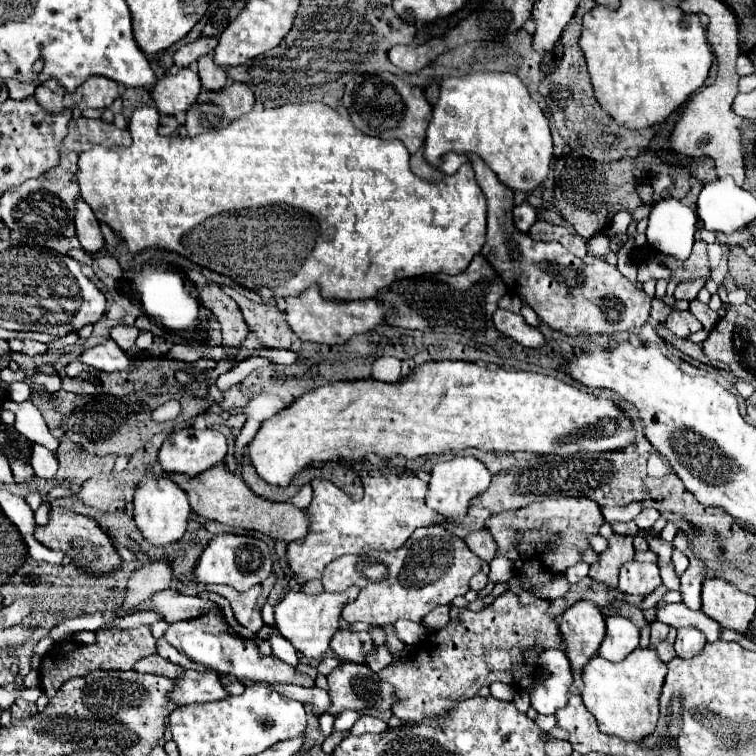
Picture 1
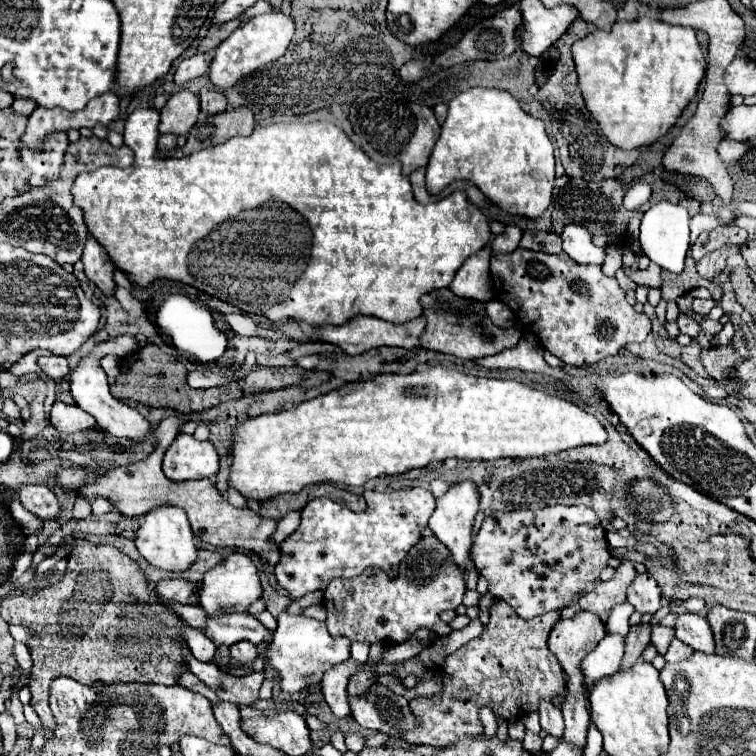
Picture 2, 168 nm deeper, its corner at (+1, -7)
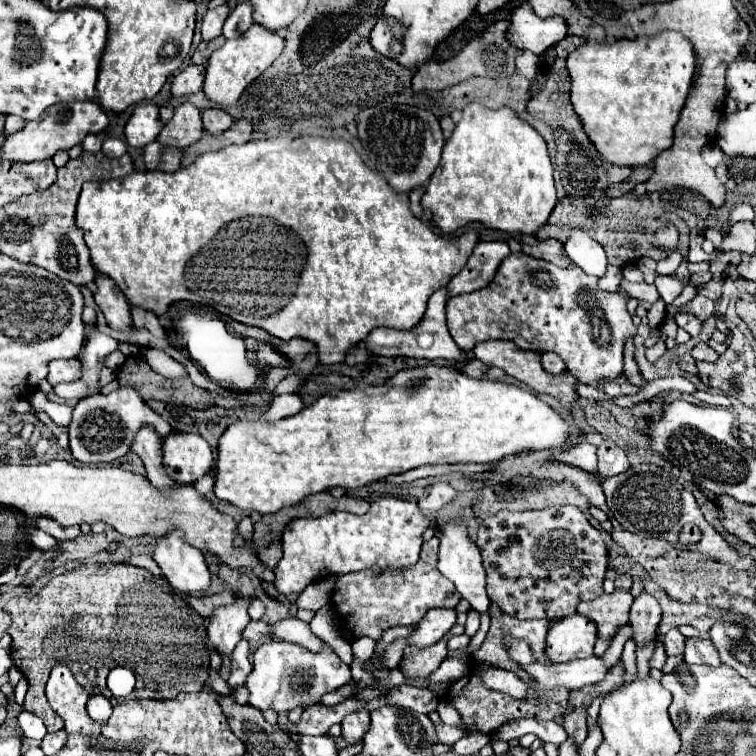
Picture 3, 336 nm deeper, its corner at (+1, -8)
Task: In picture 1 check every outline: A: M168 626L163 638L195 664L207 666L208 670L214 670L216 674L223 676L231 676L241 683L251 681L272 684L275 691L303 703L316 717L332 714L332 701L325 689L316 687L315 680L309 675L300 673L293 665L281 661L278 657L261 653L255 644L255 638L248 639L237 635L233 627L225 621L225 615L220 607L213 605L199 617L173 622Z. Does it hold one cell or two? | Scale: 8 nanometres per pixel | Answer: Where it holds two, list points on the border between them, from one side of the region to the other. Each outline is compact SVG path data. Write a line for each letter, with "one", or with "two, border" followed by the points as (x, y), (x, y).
A: two, border (272, 684), (277, 682), (307, 687), (314, 686)

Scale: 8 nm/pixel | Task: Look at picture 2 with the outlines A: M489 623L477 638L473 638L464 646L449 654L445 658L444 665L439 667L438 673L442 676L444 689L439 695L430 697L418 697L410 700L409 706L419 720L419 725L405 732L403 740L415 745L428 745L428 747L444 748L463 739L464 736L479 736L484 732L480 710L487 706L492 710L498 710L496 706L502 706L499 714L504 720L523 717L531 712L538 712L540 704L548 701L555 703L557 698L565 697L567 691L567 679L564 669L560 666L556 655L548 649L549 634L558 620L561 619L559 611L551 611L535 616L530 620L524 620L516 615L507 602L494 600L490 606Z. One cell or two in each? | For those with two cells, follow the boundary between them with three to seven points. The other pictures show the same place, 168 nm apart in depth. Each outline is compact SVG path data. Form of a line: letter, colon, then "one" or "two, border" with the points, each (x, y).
A: one

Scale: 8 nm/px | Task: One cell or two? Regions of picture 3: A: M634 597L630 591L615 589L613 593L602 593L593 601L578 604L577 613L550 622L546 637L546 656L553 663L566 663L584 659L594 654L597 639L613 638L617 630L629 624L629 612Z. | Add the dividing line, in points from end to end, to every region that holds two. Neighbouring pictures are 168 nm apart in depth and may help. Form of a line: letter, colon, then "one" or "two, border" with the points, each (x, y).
A: two, border (577, 613), (579, 612), (591, 620), (599, 636)

